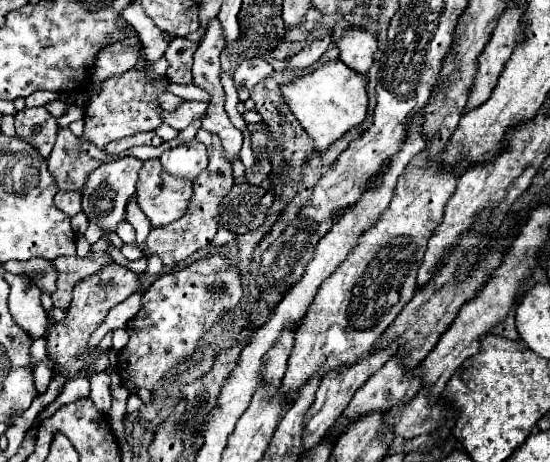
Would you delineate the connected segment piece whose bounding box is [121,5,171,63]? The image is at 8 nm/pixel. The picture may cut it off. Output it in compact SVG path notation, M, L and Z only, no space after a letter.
M129 5L129 9L123 9L121 17L125 17L133 25L133 29L137 29L137 35L141 37L141 43L145 47L145 59L149 63L165 55L171 37L153 25L153 21L143 13L141 5Z

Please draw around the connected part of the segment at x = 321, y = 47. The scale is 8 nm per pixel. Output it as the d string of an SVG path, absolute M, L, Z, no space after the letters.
M325 35L323 39L315 39L303 51L299 51L297 55L293 55L287 61L287 69L305 69L305 67L311 67L327 51L327 45L329 45L329 35Z

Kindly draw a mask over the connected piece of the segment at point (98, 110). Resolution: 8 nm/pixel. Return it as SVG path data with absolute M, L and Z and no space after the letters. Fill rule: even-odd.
M135 69L127 71L125 75L111 77L103 83L91 83L89 87L89 103L85 105L85 133L81 139L91 141L95 147L105 149L107 143L141 133L141 131L155 131L163 119L161 119L161 107L157 103L157 95L165 91L165 85L169 81L161 79L155 83L149 83L147 77Z

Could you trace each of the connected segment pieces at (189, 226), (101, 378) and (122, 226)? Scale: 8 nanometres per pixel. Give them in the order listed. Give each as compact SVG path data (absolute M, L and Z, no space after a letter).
M197 131L197 139L207 147L209 165L195 179L195 193L193 193L193 199L191 199L191 209L179 221L173 221L171 225L151 229L149 237L145 239L145 247L143 247L143 255L145 257L151 257L151 255L161 257L167 271L173 271L181 261L185 261L193 253L205 249L213 241L213 237L217 233L215 213L219 213L219 201L223 199L223 193L227 193L227 189L231 189L231 185L233 185L231 163L225 157L225 151L223 151L219 137L209 133L209 131Z
M105 371L101 373L93 373L87 377L89 383L91 383L91 393L89 393L89 399L95 403L95 407L101 411L101 413L107 413L109 407L111 407L111 393L109 393L109 385L111 385L111 379Z
M121 221L119 225L117 225L117 231L115 231L121 239L123 239L123 243L133 243L135 241L135 229L131 227L131 223L127 223L127 221Z

